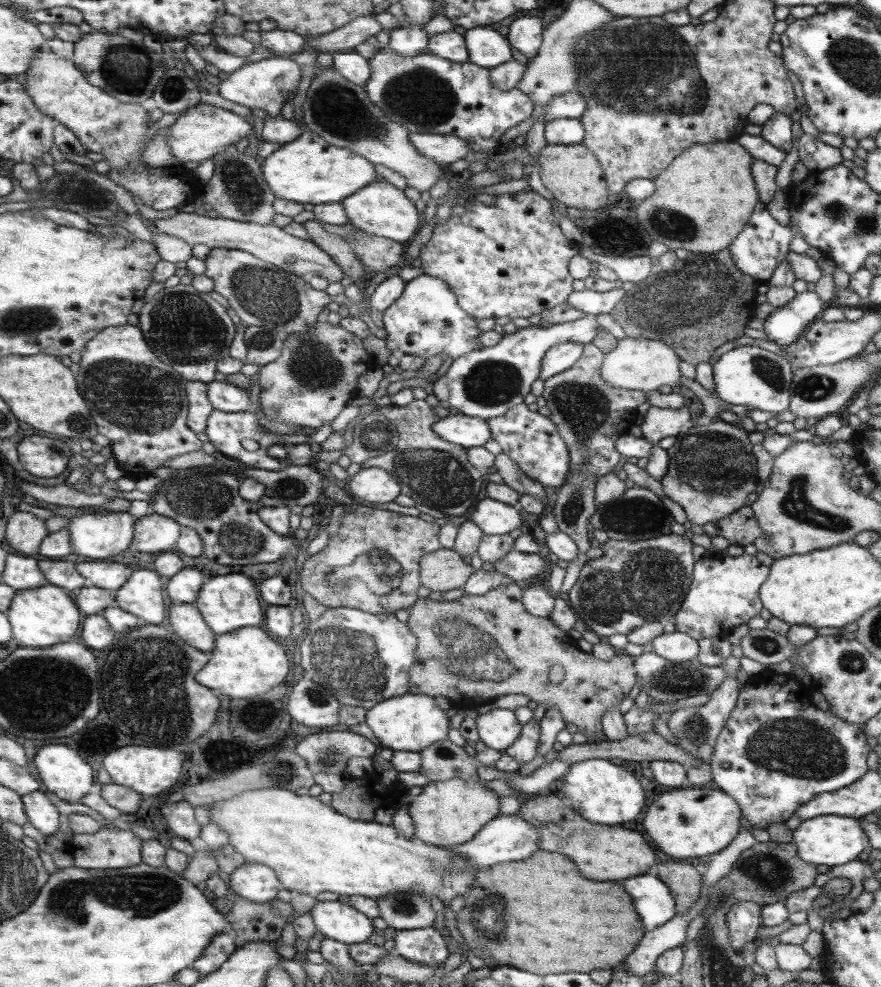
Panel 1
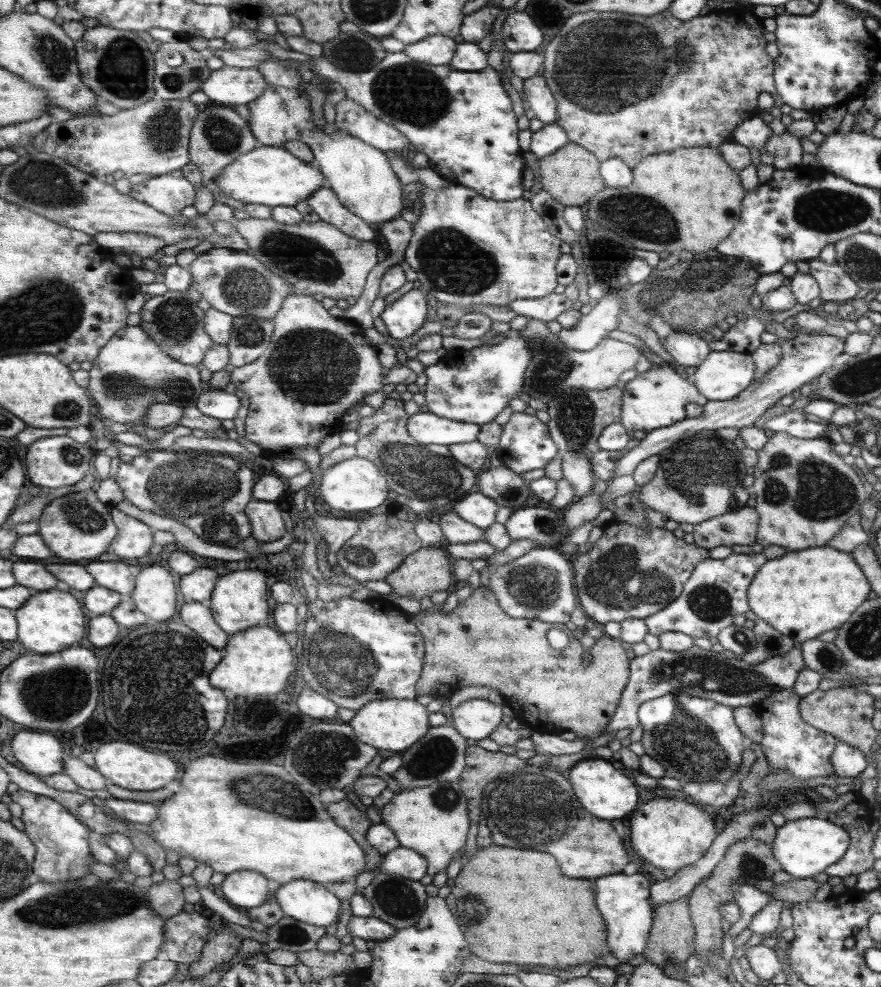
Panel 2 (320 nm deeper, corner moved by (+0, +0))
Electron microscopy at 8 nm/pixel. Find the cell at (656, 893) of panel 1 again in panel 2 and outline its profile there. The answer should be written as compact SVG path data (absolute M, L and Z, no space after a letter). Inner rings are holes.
M643 870L631 876L613 874L595 880L595 888L599 888L599 912L603 912L603 920L607 920L606 943L609 952L621 963L627 963L626 960L645 950L654 918L649 891L651 882Z

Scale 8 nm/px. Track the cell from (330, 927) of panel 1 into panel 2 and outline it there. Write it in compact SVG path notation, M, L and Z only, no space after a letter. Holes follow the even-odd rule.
M292 880L276 887L275 895L288 918L315 926L329 926L338 922L341 899L321 883Z

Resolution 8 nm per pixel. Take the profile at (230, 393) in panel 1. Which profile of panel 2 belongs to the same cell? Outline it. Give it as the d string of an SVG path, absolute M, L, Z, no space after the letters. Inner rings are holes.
M207 389L195 404L203 414L217 420L235 420L241 400L224 389Z

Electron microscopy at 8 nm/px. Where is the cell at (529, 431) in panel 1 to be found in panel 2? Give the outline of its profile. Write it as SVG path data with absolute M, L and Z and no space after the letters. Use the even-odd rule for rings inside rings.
M513 412L508 421L502 425L502 433L497 443L495 455L500 460L501 465L518 475L535 470L535 468L543 468L555 456L556 444L553 444L549 435L547 434L547 426L544 423L541 424L535 415Z

